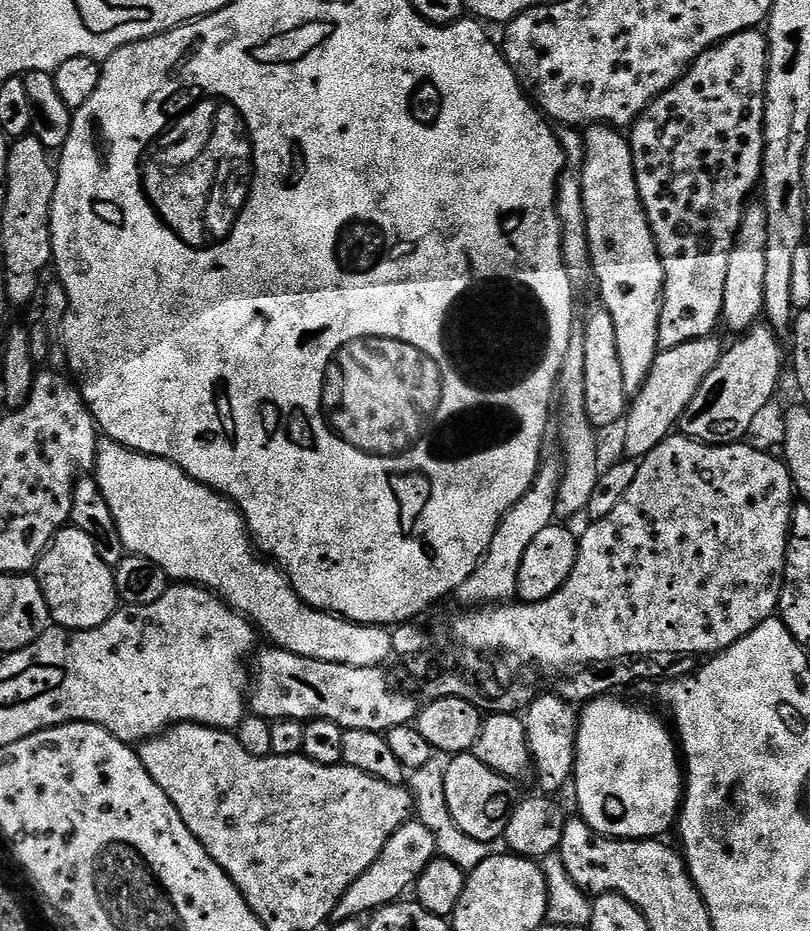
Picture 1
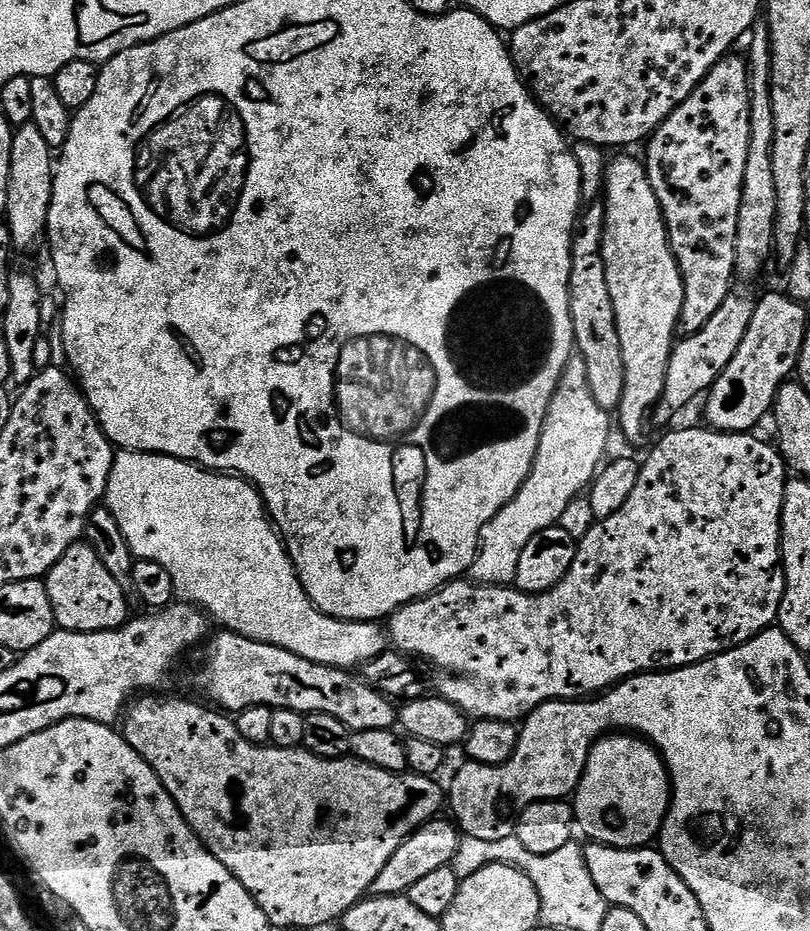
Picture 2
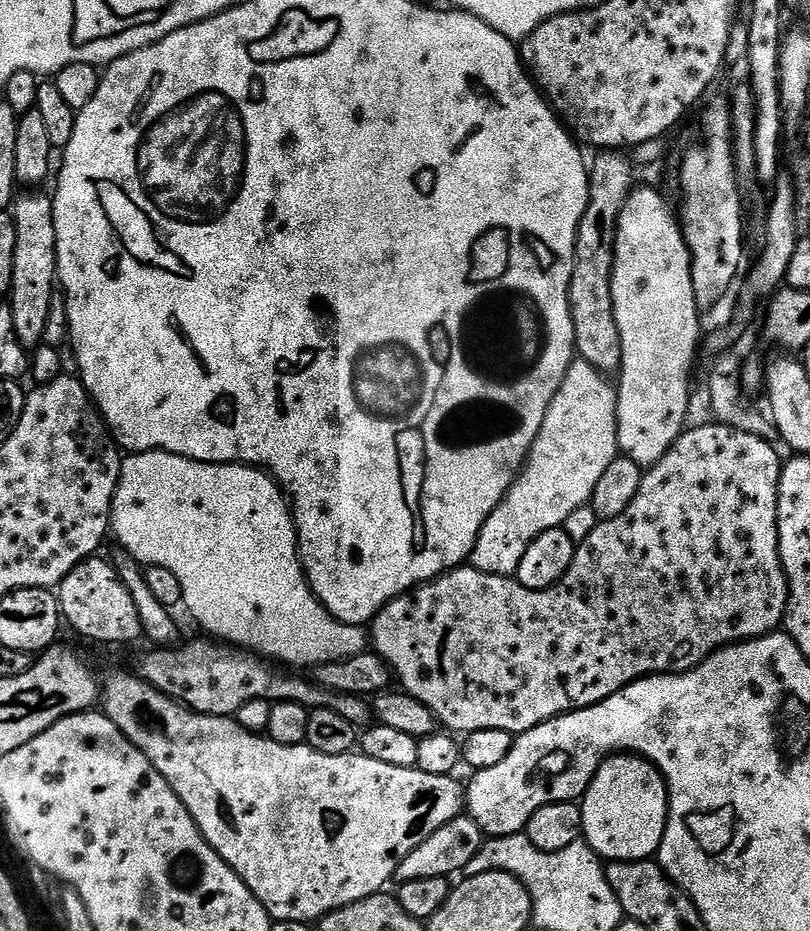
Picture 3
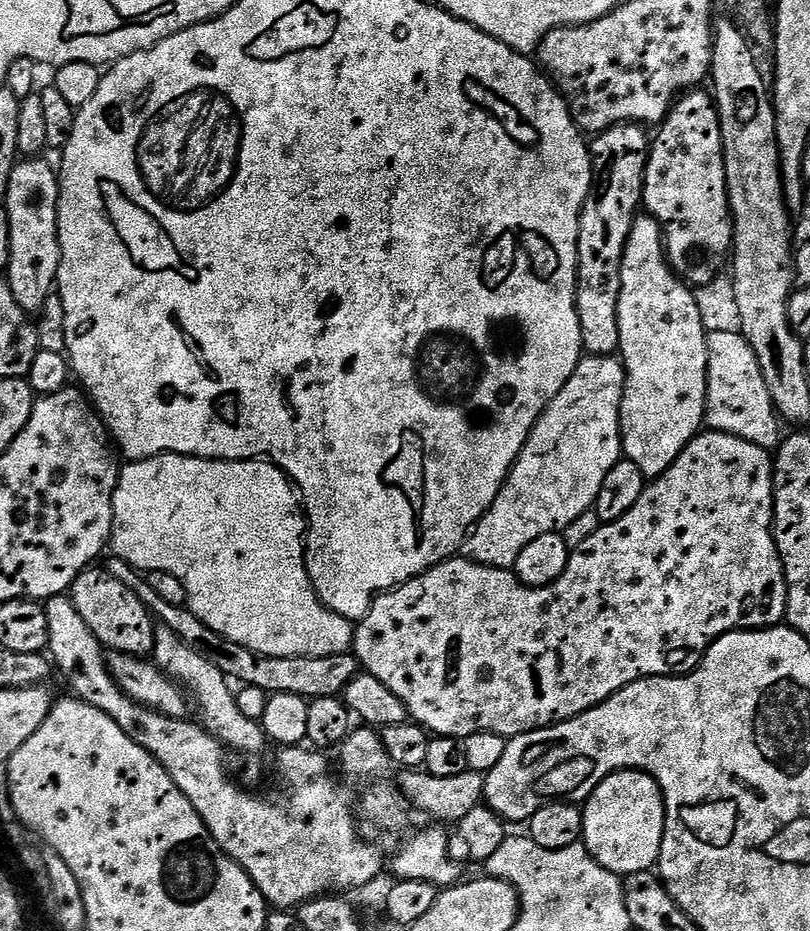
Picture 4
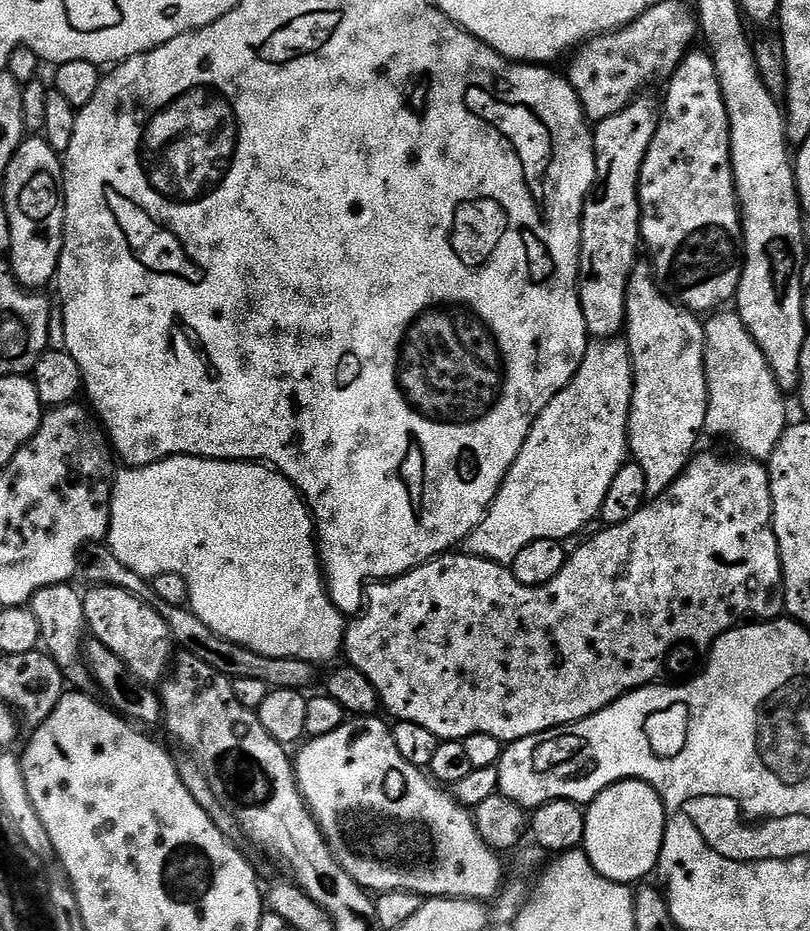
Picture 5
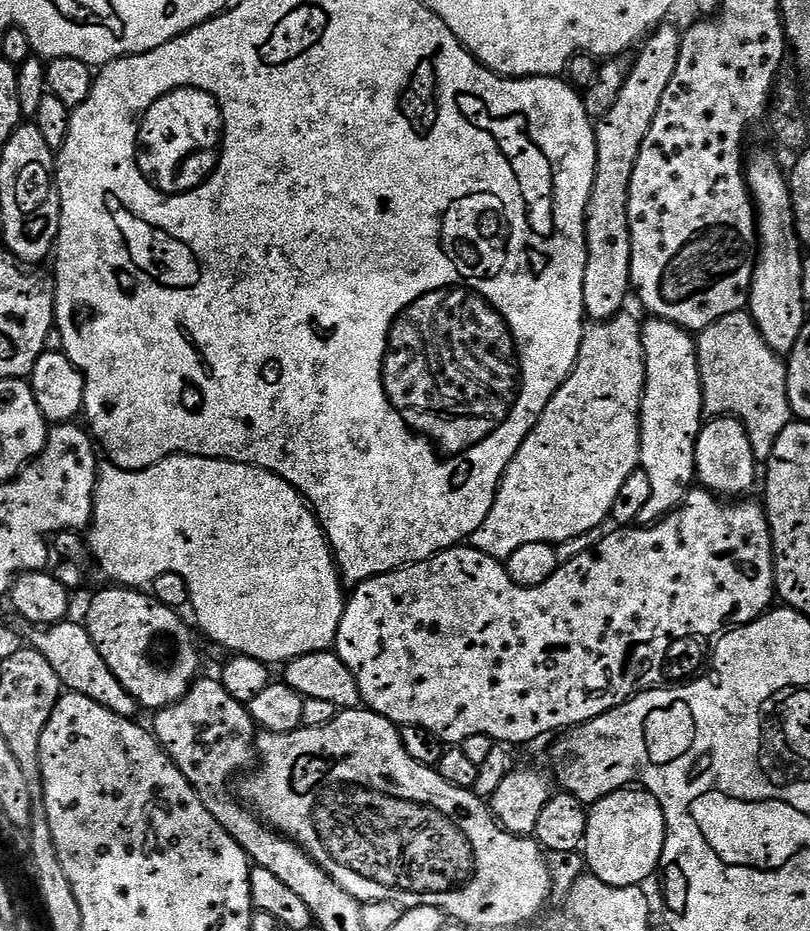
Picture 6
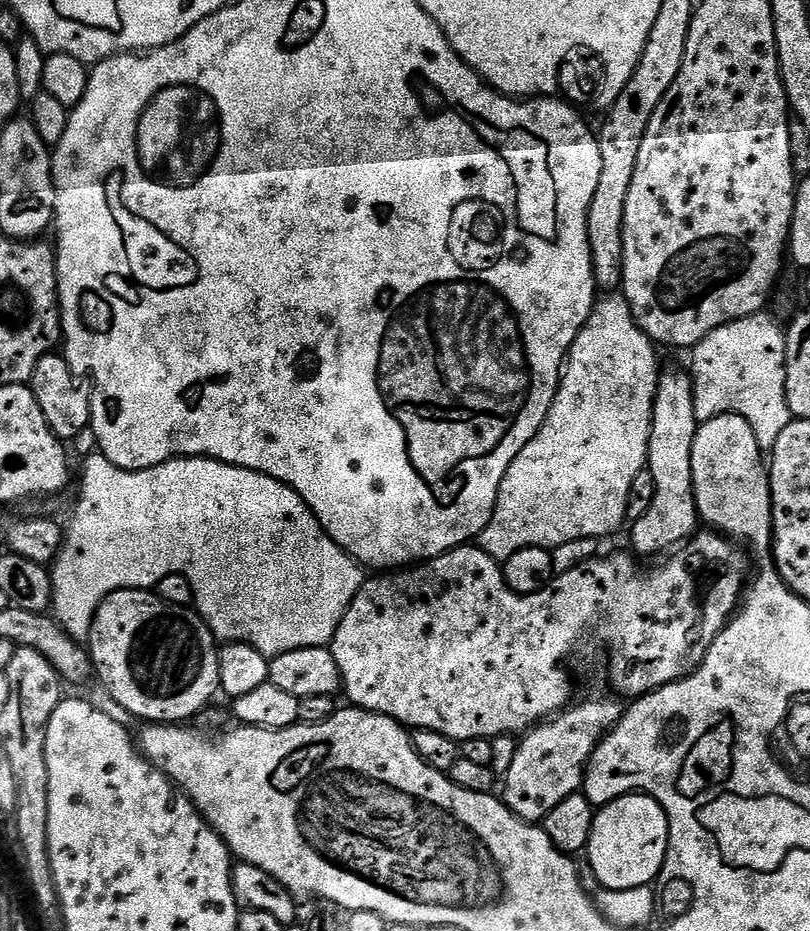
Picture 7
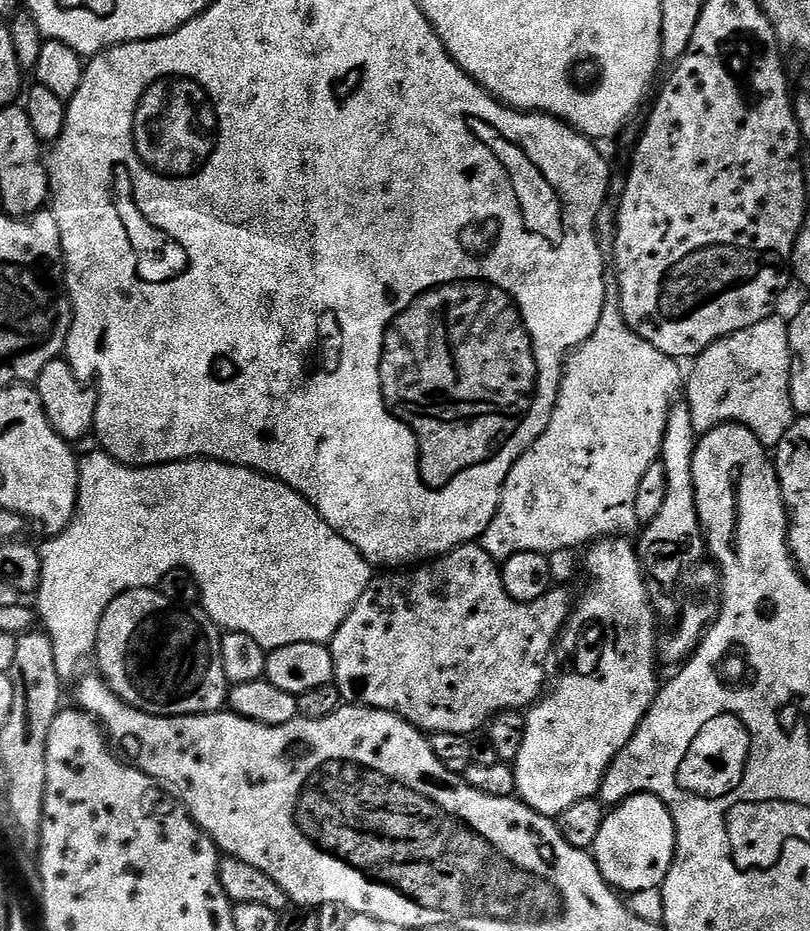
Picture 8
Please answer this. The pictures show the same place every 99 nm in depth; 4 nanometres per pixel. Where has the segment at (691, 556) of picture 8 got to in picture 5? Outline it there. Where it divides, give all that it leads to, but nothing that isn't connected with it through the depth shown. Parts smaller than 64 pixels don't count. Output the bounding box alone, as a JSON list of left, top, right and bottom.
[626,263,708,498]

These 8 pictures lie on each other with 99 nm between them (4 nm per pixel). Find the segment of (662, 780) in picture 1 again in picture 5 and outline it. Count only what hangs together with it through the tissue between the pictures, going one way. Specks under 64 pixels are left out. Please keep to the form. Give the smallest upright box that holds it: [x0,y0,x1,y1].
[582,780,664,886]

